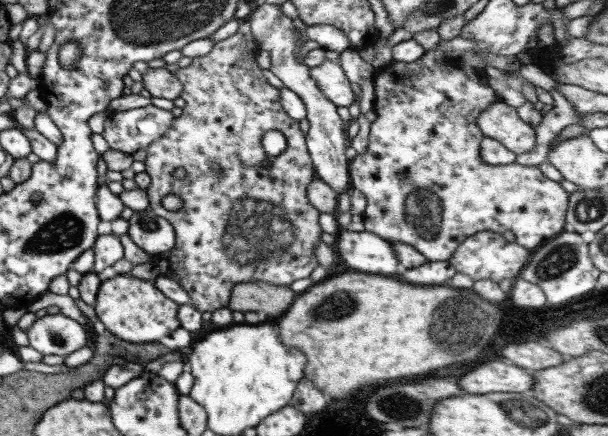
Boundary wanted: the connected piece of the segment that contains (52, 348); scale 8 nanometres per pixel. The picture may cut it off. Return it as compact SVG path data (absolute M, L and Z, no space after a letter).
M62 313L47 314L38 317L28 328L30 348L34 348L42 356L62 356L93 343L89 332L76 320Z

